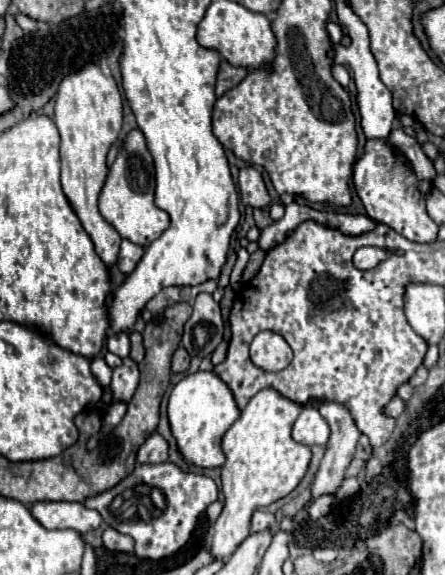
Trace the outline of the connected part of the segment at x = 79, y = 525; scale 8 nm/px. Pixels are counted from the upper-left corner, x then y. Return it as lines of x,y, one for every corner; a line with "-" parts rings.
40,501
32,505
32,515
46,529
76,529
88,533
102,525
102,515
88,509
84,503
70,501

